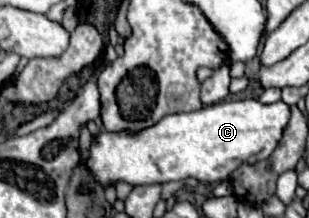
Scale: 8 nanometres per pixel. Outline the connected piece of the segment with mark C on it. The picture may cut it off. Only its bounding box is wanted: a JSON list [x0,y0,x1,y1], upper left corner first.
[82,100,290,188]

